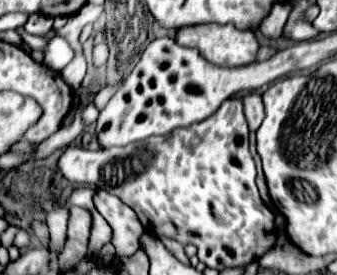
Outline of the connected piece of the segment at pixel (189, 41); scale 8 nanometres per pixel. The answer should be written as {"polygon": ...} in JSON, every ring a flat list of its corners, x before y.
{"polygon":[[231,24,185,26,175,38,181,46,197,48,199,54,217,66,245,66,257,62,259,42,251,30,237,30]]}

